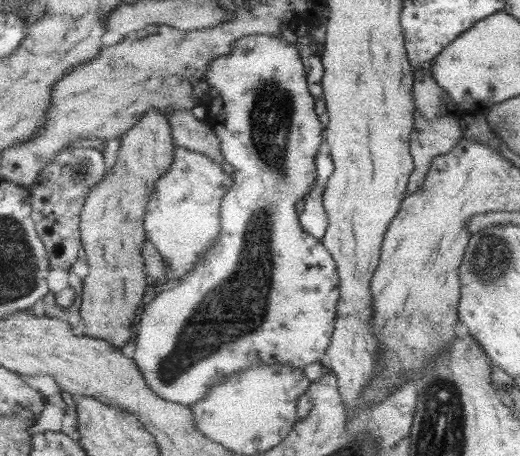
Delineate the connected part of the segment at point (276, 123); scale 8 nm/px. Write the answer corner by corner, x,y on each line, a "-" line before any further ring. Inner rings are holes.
250,35
236,40
229,54
216,58
210,64
206,79
218,90
221,98
225,101
223,114
217,115
215,118
217,122
212,125
221,139
222,153
225,155
226,162
231,164
234,169
235,184
222,200
222,231
218,236
217,243
206,252
206,255
202,256
202,259
198,260
191,274
185,275
169,286
171,290
161,292
149,306
144,307
144,311
140,315
140,323
136,329
137,337
134,340
137,345
134,359
142,369
143,377
146,377
146,382
150,385
151,390
163,400
191,407
207,397
207,393
223,383
227,376
247,370
249,366
259,364
261,360
263,360
263,364
281,362
301,369
310,364
324,361
325,349
332,335
336,302
341,288
339,288
339,280
331,255
325,250
318,237
303,228
300,215
297,214
297,208
295,208
297,202
305,201
315,188
318,177
316,158
323,146
321,139
324,130
319,123
316,98
310,91
308,76
300,50
281,37
268,35
-
255,350
259,352
261,360
255,360

